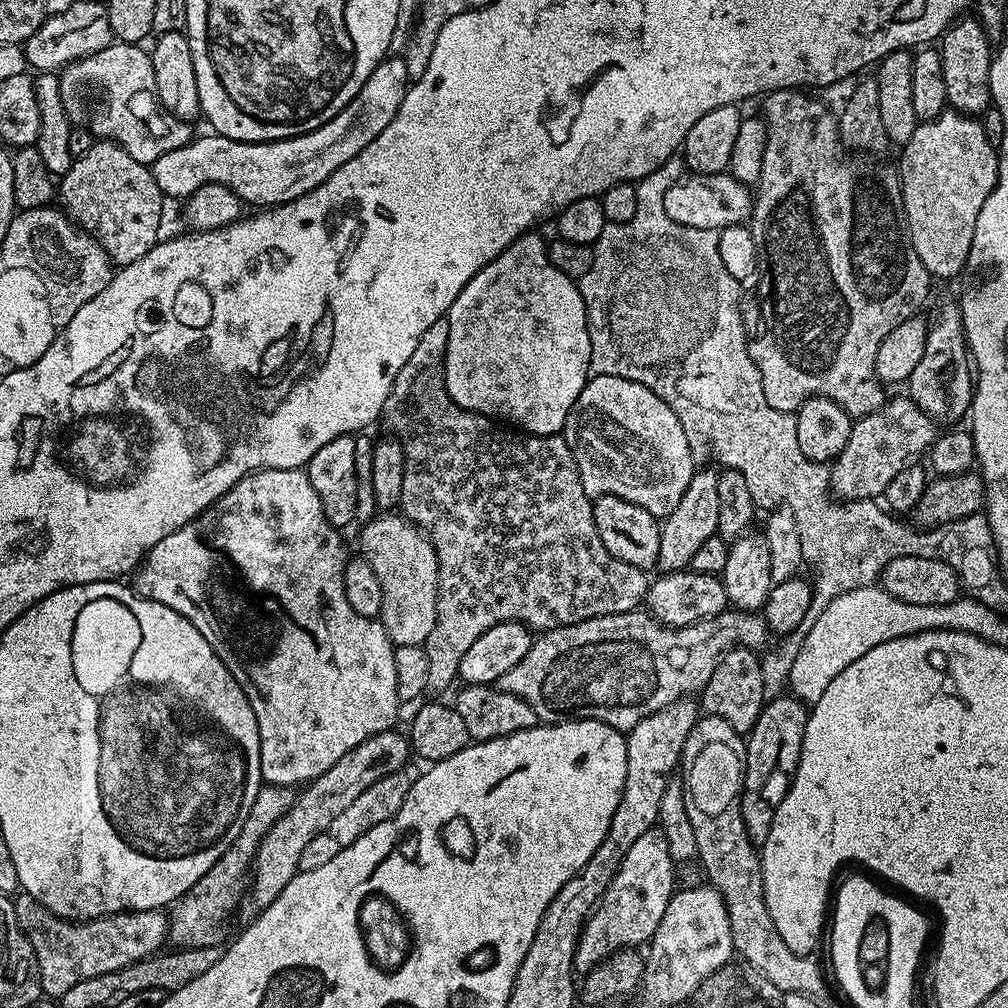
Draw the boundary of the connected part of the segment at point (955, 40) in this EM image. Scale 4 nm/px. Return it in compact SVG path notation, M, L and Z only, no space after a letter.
M957 18L939 41L942 76L945 78L946 98L949 105L965 116L979 117L992 104L990 94L990 66L994 55L993 45L976 18Z

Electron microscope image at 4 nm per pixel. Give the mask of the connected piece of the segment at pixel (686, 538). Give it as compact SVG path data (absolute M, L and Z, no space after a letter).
M704 468L693 471L690 486L686 494L669 516L663 517L660 525L658 542L658 564L664 572L678 572L689 567L688 564L704 548L704 543L711 536L717 535L718 526L718 475L715 471Z

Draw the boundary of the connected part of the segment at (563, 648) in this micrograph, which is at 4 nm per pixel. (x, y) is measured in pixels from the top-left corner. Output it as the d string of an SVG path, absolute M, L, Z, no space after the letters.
M644 610L610 614L541 631L533 639L526 658L502 674L498 687L506 694L518 694L518 698L530 702L530 710L534 710L537 721L545 724L562 724L566 720L597 720L627 734L634 726L638 726L638 722L642 722L642 718L670 706L670 702L683 700L703 690L706 682L710 682L710 674L714 674L720 657L729 648L743 646L753 650L767 649L768 639L768 623L763 615L756 612L725 610L717 616L681 628L667 627L659 620L652 619Z

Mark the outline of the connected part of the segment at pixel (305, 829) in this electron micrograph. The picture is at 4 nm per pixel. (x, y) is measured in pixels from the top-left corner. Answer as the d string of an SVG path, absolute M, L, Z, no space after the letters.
M389 730L382 734L374 734L374 738L366 738L350 754L342 754L326 774L318 779L303 785L304 792L293 799L290 810L270 826L270 830L260 841L254 861L254 875L250 880L250 900L256 910L263 910L286 890L286 886L296 877L300 871L298 857L302 855L302 846L310 843L310 838L328 831L330 822L342 814L354 803L354 798L366 790L366 786L374 786L378 778L386 778L386 774L394 774L401 771L410 757L410 741L407 735L396 733L396 730Z

